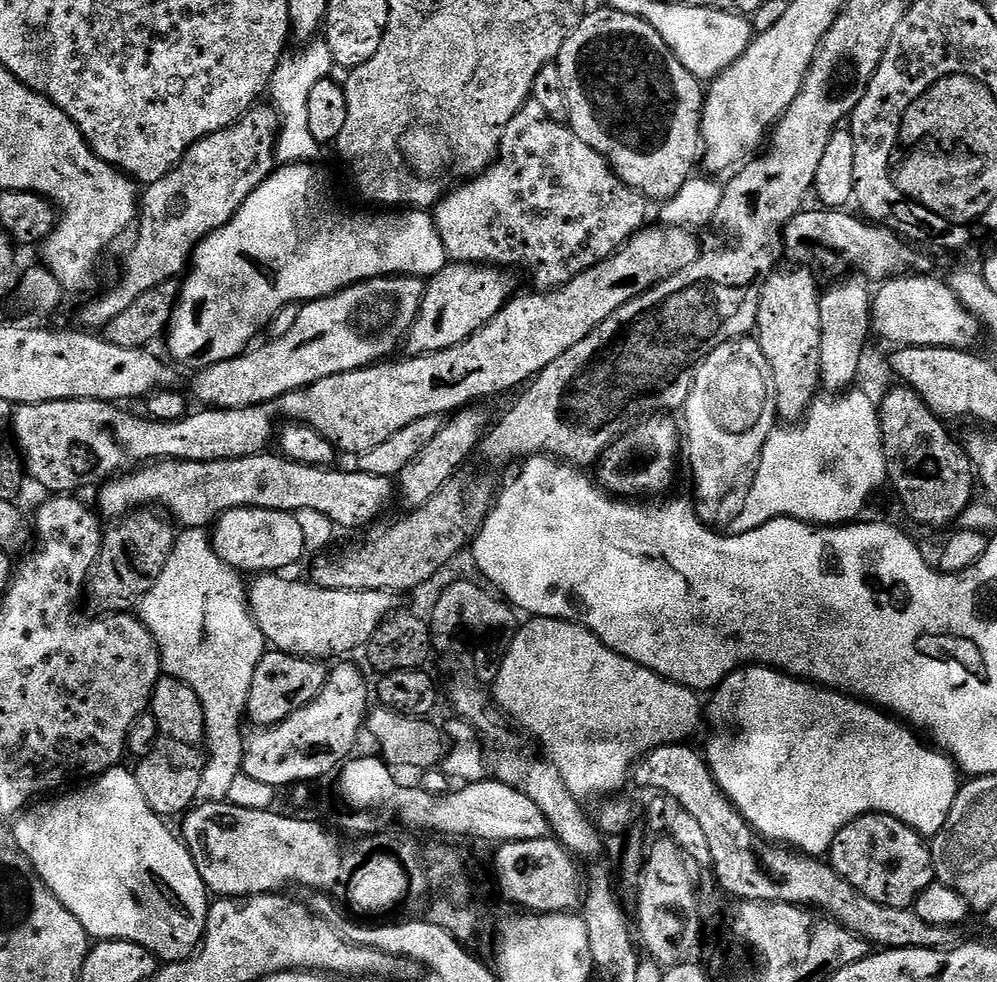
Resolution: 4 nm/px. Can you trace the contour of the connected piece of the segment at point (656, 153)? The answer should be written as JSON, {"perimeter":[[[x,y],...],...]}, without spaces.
{"perimeter":[[[601,6],[597,12],[589,11],[570,38],[566,38],[558,63],[568,99],[567,123],[586,146],[604,153],[608,165],[627,188],[633,188],[649,201],[663,202],[693,179],[692,171],[702,160],[700,115],[706,92],[701,81],[678,62],[650,22],[607,6]]]}

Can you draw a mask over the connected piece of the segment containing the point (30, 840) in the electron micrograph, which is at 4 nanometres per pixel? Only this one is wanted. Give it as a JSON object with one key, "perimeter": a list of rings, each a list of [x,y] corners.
{"perimeter":[[[117,766],[110,769],[109,772],[103,772],[101,776],[96,777],[94,782],[87,786],[77,787],[80,788],[77,792],[69,791],[67,794],[57,795],[60,797],[50,801],[49,804],[36,802],[25,808],[11,825],[11,828],[13,827],[12,840],[16,843],[13,845],[32,863],[32,869],[38,873],[44,885],[58,898],[58,902],[62,902],[62,906],[66,906],[66,910],[70,910],[70,914],[74,914],[74,918],[78,918],[78,922],[82,922],[89,937],[95,938],[97,941],[129,940],[142,946],[147,952],[151,952],[157,961],[176,964],[180,960],[189,960],[191,956],[195,956],[200,941],[204,939],[204,927],[208,921],[210,907],[210,893],[198,874],[198,866],[194,866],[188,849],[178,839],[177,833],[175,836],[164,825],[167,823],[157,816],[154,810],[150,810],[150,802],[146,802],[146,798],[142,795],[135,771],[131,767],[124,767]]]}

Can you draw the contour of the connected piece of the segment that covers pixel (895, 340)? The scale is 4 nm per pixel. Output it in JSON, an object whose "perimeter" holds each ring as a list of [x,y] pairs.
{"perimeter":[[[905,274],[889,278],[875,289],[870,311],[871,331],[888,344],[900,348],[963,348],[981,339],[977,317],[961,306],[947,285],[932,276]]]}

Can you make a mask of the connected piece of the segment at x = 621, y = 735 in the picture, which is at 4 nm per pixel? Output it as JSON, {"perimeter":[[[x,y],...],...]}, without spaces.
{"perimeter":[[[538,616],[527,621],[529,624],[521,623],[519,625],[518,631],[515,635],[512,636],[512,645],[510,646],[510,650],[506,654],[506,658],[502,662],[502,670],[498,670],[498,678],[494,681],[491,685],[490,692],[491,695],[494,697],[494,703],[497,708],[500,709],[501,712],[504,713],[505,716],[511,718],[529,737],[535,738],[537,741],[538,739],[541,740],[542,743],[548,747],[548,753],[546,752],[547,759],[553,766],[558,770],[558,774],[562,776],[562,782],[566,782],[566,790],[570,790],[570,794],[574,794],[576,799],[584,802],[587,801],[587,796],[604,796],[600,798],[608,798],[611,797],[613,794],[619,793],[616,792],[619,790],[620,787],[623,786],[624,783],[629,783],[630,777],[633,775],[634,772],[634,765],[641,760],[642,757],[646,755],[648,752],[653,752],[658,746],[662,746],[663,744],[675,744],[677,742],[688,742],[691,741],[693,738],[692,735],[696,732],[696,727],[700,724],[700,700],[701,697],[697,695],[697,693],[693,692],[691,688],[683,688],[681,684],[676,684],[673,680],[667,680],[665,676],[660,676],[657,672],[651,672],[650,669],[644,668],[638,662],[634,662],[633,660],[627,660],[625,656],[620,656],[614,650],[610,650],[606,647],[604,643],[601,642],[600,639],[597,638],[595,634],[589,629],[585,628],[583,624],[579,622],[573,622],[571,620],[552,620],[548,616]]]}

